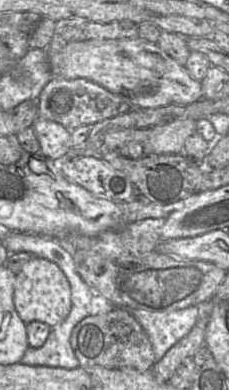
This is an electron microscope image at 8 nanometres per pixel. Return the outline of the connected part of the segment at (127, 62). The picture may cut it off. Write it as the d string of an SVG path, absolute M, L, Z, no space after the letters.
M138 36L119 40L86 40L68 43L49 58L53 78L93 81L128 100L136 108L189 105L203 98L201 82L194 79L157 44Z

